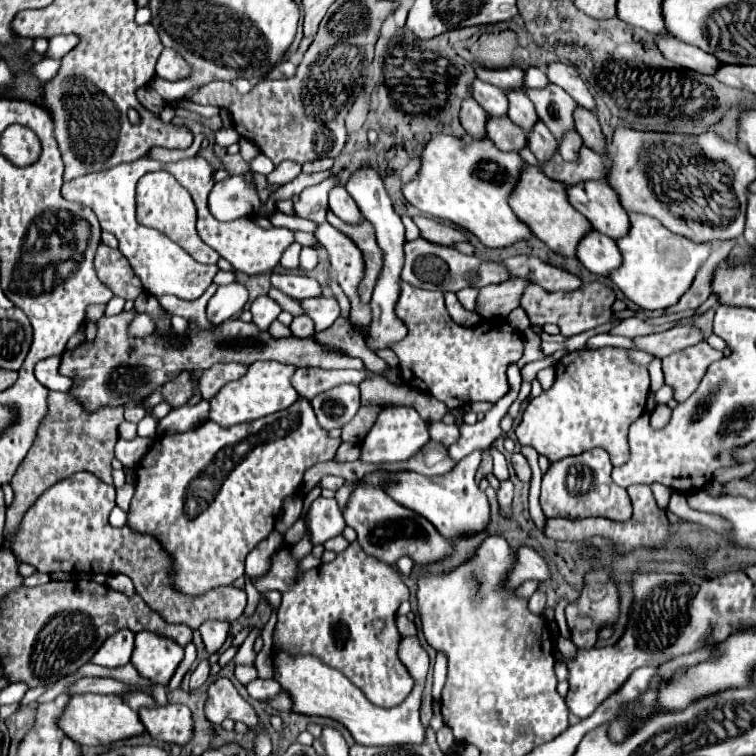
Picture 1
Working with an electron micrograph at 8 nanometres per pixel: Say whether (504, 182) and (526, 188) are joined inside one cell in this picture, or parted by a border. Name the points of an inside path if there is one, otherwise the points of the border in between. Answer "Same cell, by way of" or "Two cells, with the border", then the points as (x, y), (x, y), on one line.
Two cells, with the border (528, 166), (521, 173), (521, 178), (518, 180), (512, 196), (510, 196), (509, 205), (513, 208), (515, 215), (523, 223), (526, 223), (529, 228)

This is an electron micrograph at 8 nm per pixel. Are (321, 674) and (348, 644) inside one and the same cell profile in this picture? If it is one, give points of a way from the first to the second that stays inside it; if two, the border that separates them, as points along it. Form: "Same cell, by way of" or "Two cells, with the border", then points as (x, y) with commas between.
Two cells, with the border (275, 650), (281, 650), (292, 656), (312, 655), (318, 657), (325, 665), (338, 669), (343, 673), (371, 701)

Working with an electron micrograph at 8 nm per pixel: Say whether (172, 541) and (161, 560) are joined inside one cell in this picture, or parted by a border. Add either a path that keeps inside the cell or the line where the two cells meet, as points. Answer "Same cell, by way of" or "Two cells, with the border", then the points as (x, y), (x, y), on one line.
Two cells, with the border (134, 529), (136, 532), (148, 533), (150, 536), (153, 536), (172, 554), (174, 559), (174, 584), (178, 587), (178, 590), (184, 593)

